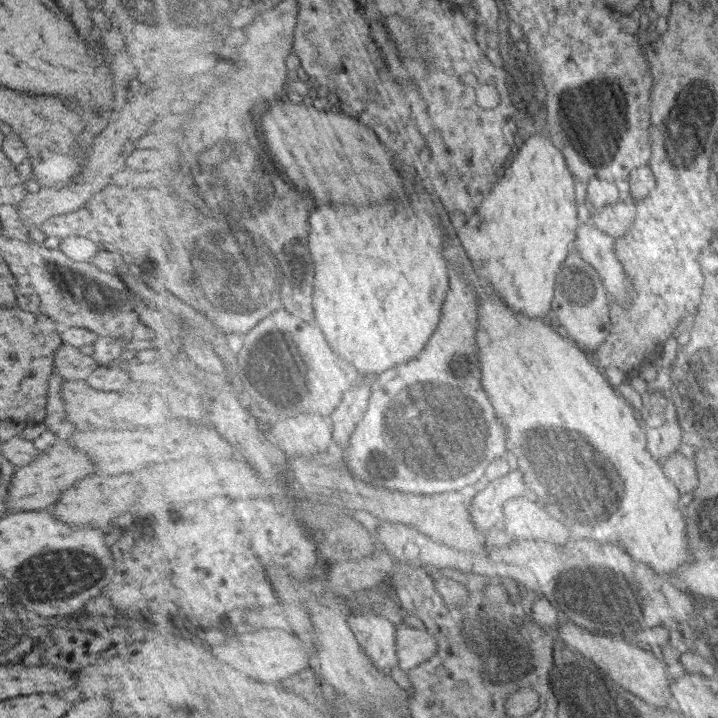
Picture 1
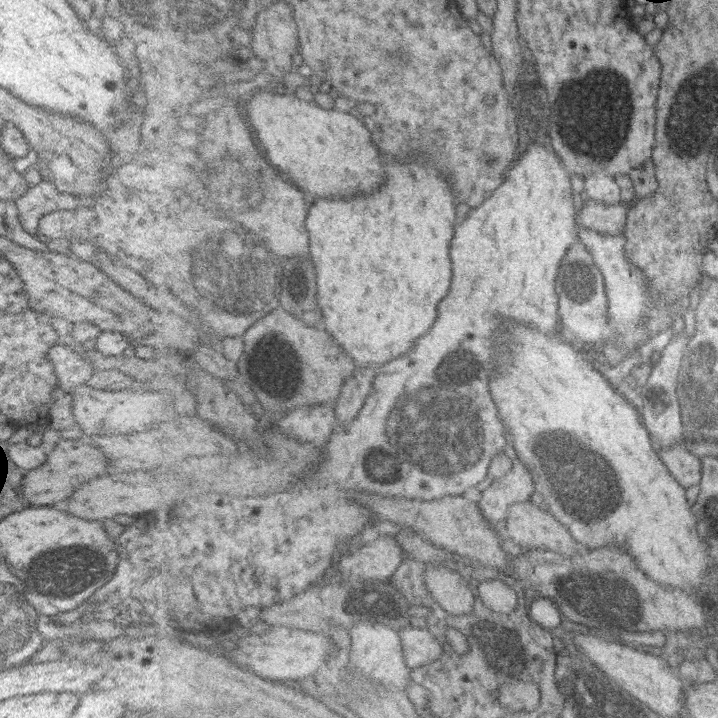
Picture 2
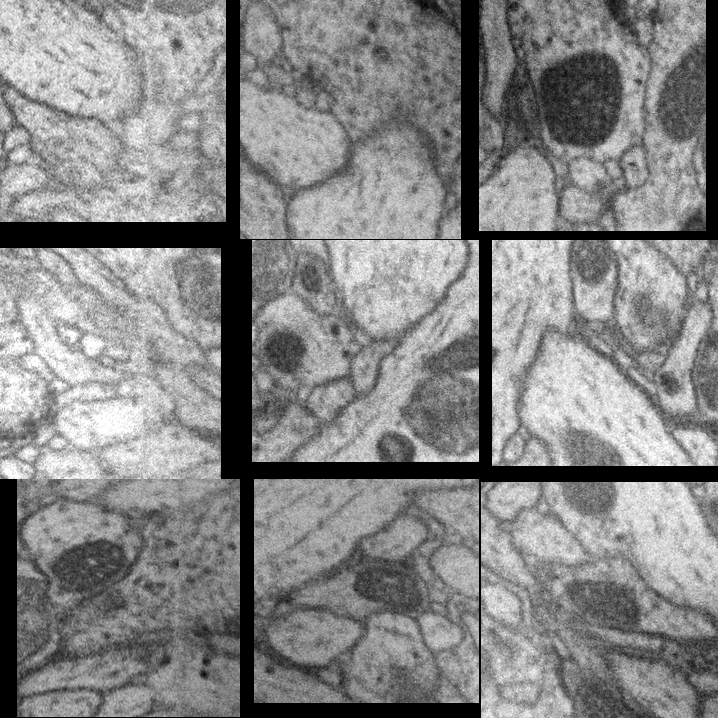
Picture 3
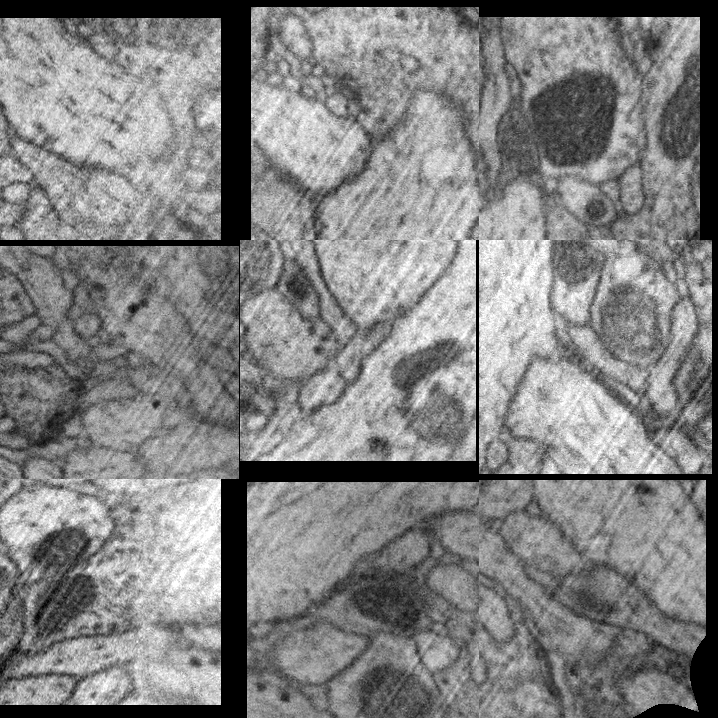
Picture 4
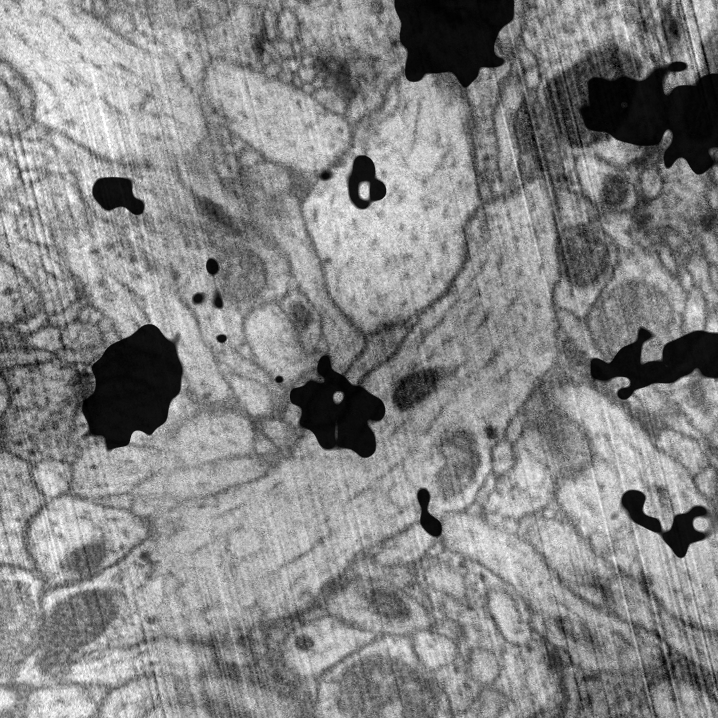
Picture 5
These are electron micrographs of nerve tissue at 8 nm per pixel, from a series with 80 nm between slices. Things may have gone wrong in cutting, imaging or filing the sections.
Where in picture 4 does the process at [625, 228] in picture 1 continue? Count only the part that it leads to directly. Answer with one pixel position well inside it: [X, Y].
[563, 228]

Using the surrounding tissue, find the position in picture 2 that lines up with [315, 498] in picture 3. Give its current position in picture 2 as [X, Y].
[301, 514]

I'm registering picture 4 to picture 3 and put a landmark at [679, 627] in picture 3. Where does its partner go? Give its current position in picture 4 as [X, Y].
[665, 625]

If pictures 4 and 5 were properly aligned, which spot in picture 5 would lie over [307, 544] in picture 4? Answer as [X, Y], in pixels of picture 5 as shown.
[300, 542]

